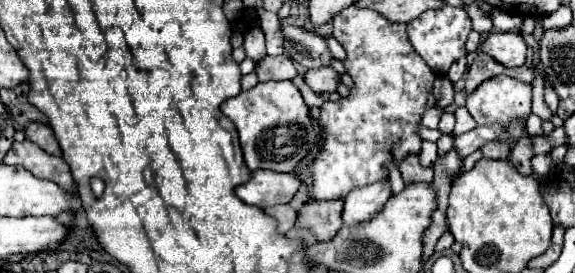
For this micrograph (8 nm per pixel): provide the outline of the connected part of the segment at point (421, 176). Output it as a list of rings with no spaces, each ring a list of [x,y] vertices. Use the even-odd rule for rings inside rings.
[[[410,155],[410,159],[404,159],[404,163],[398,169],[406,185],[418,183],[418,181],[432,181],[434,177],[434,165],[422,167],[422,163],[418,163],[418,155]]]

